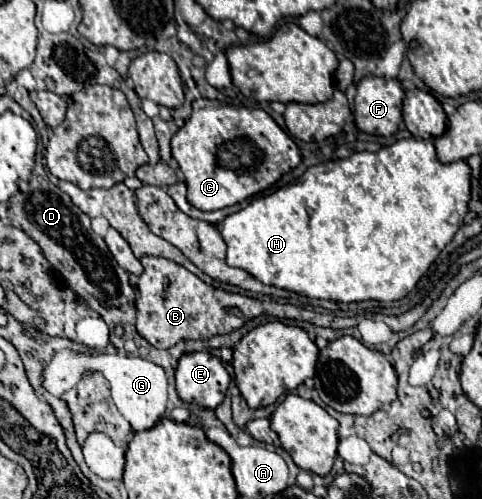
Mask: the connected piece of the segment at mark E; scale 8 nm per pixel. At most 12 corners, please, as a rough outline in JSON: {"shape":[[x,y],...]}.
{"shape":[[207,350],[185,352],[175,372],[183,402],[217,408],[231,376]]}

